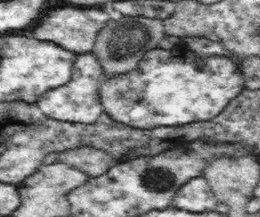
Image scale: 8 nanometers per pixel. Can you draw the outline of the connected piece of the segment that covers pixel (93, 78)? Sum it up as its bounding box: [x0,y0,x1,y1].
[36,52,105,124]

